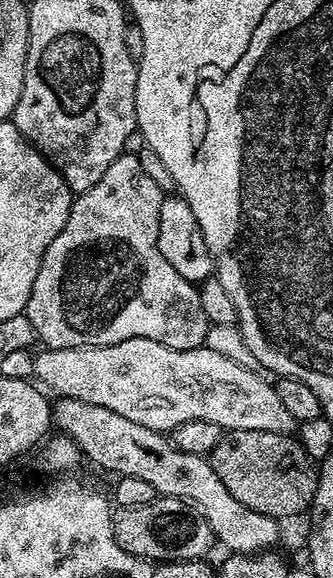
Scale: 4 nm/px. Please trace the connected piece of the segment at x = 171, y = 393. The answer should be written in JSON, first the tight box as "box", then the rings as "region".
{"box":[35,338,298,435],"region":[[[135,338],[134,340],[122,340],[118,344],[87,344],[88,346],[78,346],[76,348],[54,348],[44,352],[39,351],[36,354],[35,372],[37,381],[45,387],[50,386],[57,395],[72,399],[82,400],[86,404],[102,404],[102,408],[110,408],[110,412],[118,412],[118,416],[126,416],[126,420],[134,420],[134,424],[142,424],[142,428],[159,430],[161,432],[173,432],[180,425],[186,424],[187,421],[204,420],[210,421],[221,427],[224,432],[240,429],[257,429],[258,432],[274,432],[291,435],[297,429],[298,424],[290,416],[290,411],[282,405],[282,399],[278,396],[275,385],[268,378],[263,378],[254,371],[248,371],[241,364],[235,363],[234,360],[227,359],[219,352],[211,351],[206,345],[189,350],[179,350],[170,348],[158,340],[146,340],[145,338]]]}

